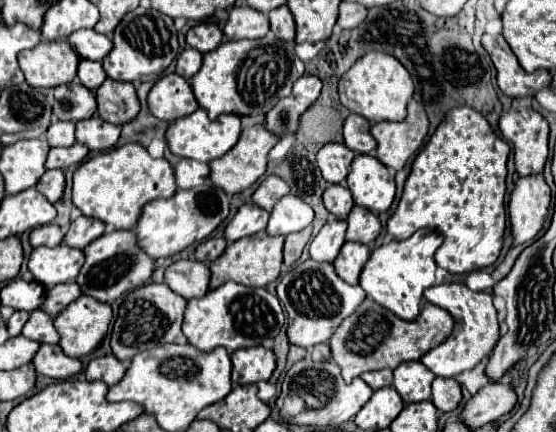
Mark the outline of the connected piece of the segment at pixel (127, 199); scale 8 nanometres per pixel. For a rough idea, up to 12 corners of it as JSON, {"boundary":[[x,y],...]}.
{"boundary":[[140,144],[74,172],[72,202],[128,230],[176,192],[174,170]]}

